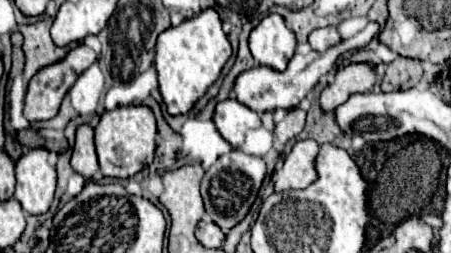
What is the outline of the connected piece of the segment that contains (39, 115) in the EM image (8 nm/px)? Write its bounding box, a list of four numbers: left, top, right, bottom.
[23,45,97,121]

